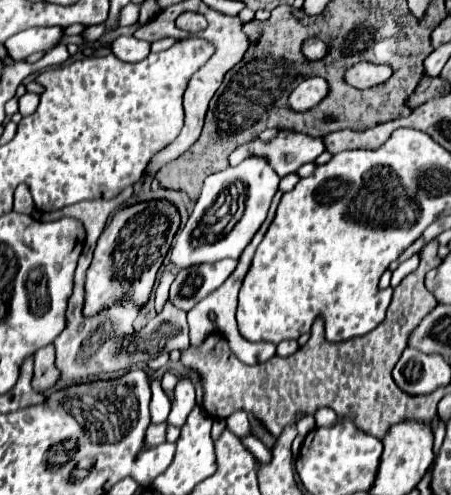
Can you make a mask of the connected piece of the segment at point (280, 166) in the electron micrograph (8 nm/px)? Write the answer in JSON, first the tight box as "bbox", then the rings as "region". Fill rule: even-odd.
{"bbox":[229,130,323,178],"region":[[[279,130],[277,136],[269,142],[263,140],[251,140],[237,150],[231,152],[229,164],[239,164],[251,154],[261,154],[271,158],[275,172],[283,178],[291,172],[295,172],[299,166],[313,162],[323,152],[323,140],[311,138],[307,134],[291,132],[291,130]]]}

